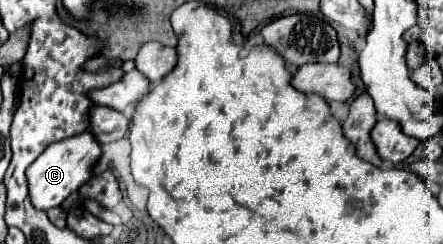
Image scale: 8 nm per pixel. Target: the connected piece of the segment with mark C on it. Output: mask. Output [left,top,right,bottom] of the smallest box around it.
[27,132,101,210]

